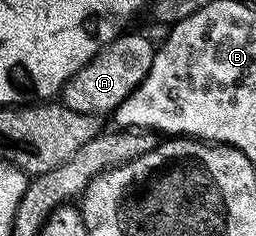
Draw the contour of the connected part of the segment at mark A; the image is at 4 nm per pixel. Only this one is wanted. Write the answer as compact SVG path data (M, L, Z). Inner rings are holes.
M126 31L120 37L105 46L82 67L59 94L60 104L71 107L71 111L80 113L112 114L113 110L143 83L147 71L151 71L151 63L155 52L154 42L149 42L141 33Z

